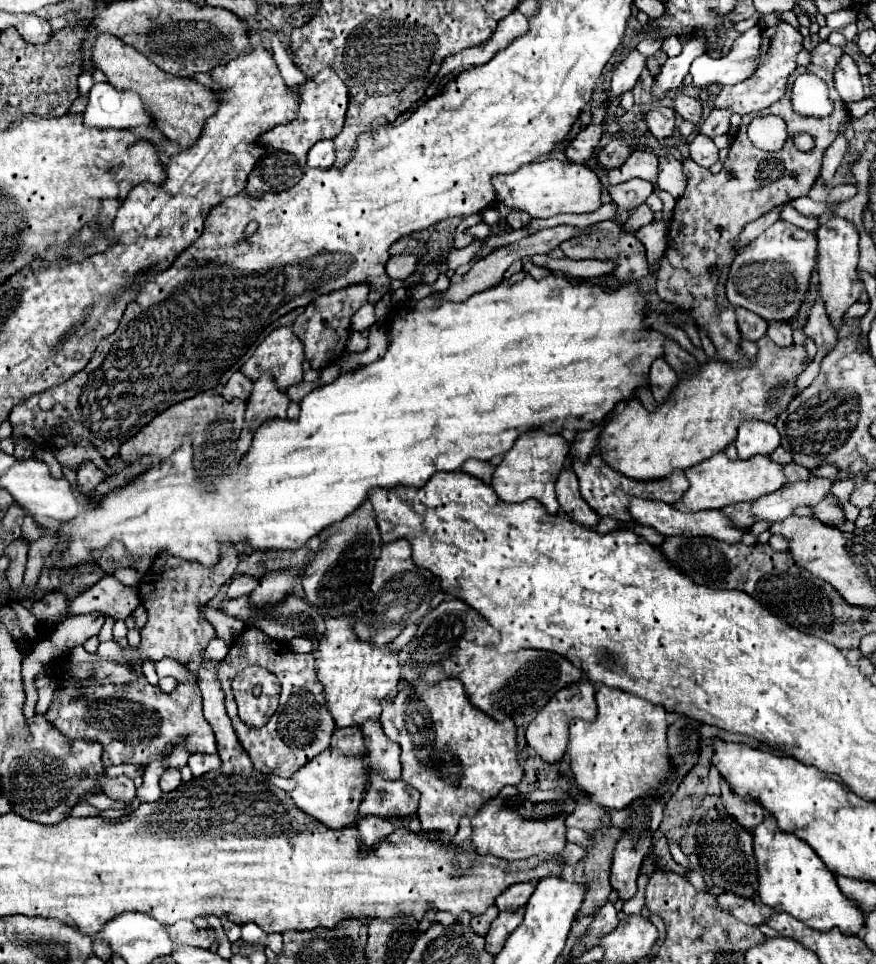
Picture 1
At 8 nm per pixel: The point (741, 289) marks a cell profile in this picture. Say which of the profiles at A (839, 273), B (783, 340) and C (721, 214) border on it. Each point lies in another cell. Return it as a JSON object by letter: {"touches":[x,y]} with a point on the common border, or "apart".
{"A":{"touches":[817,250]},"B":{"touches":[779,323]},"C":{"touches":[726,281]}}

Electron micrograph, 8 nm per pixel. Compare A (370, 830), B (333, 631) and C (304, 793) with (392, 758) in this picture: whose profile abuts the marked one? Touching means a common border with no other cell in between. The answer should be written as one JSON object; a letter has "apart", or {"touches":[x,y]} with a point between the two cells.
{"A":"apart","B":{"touches":[368,720]},"C":{"touches":[367,763]}}

